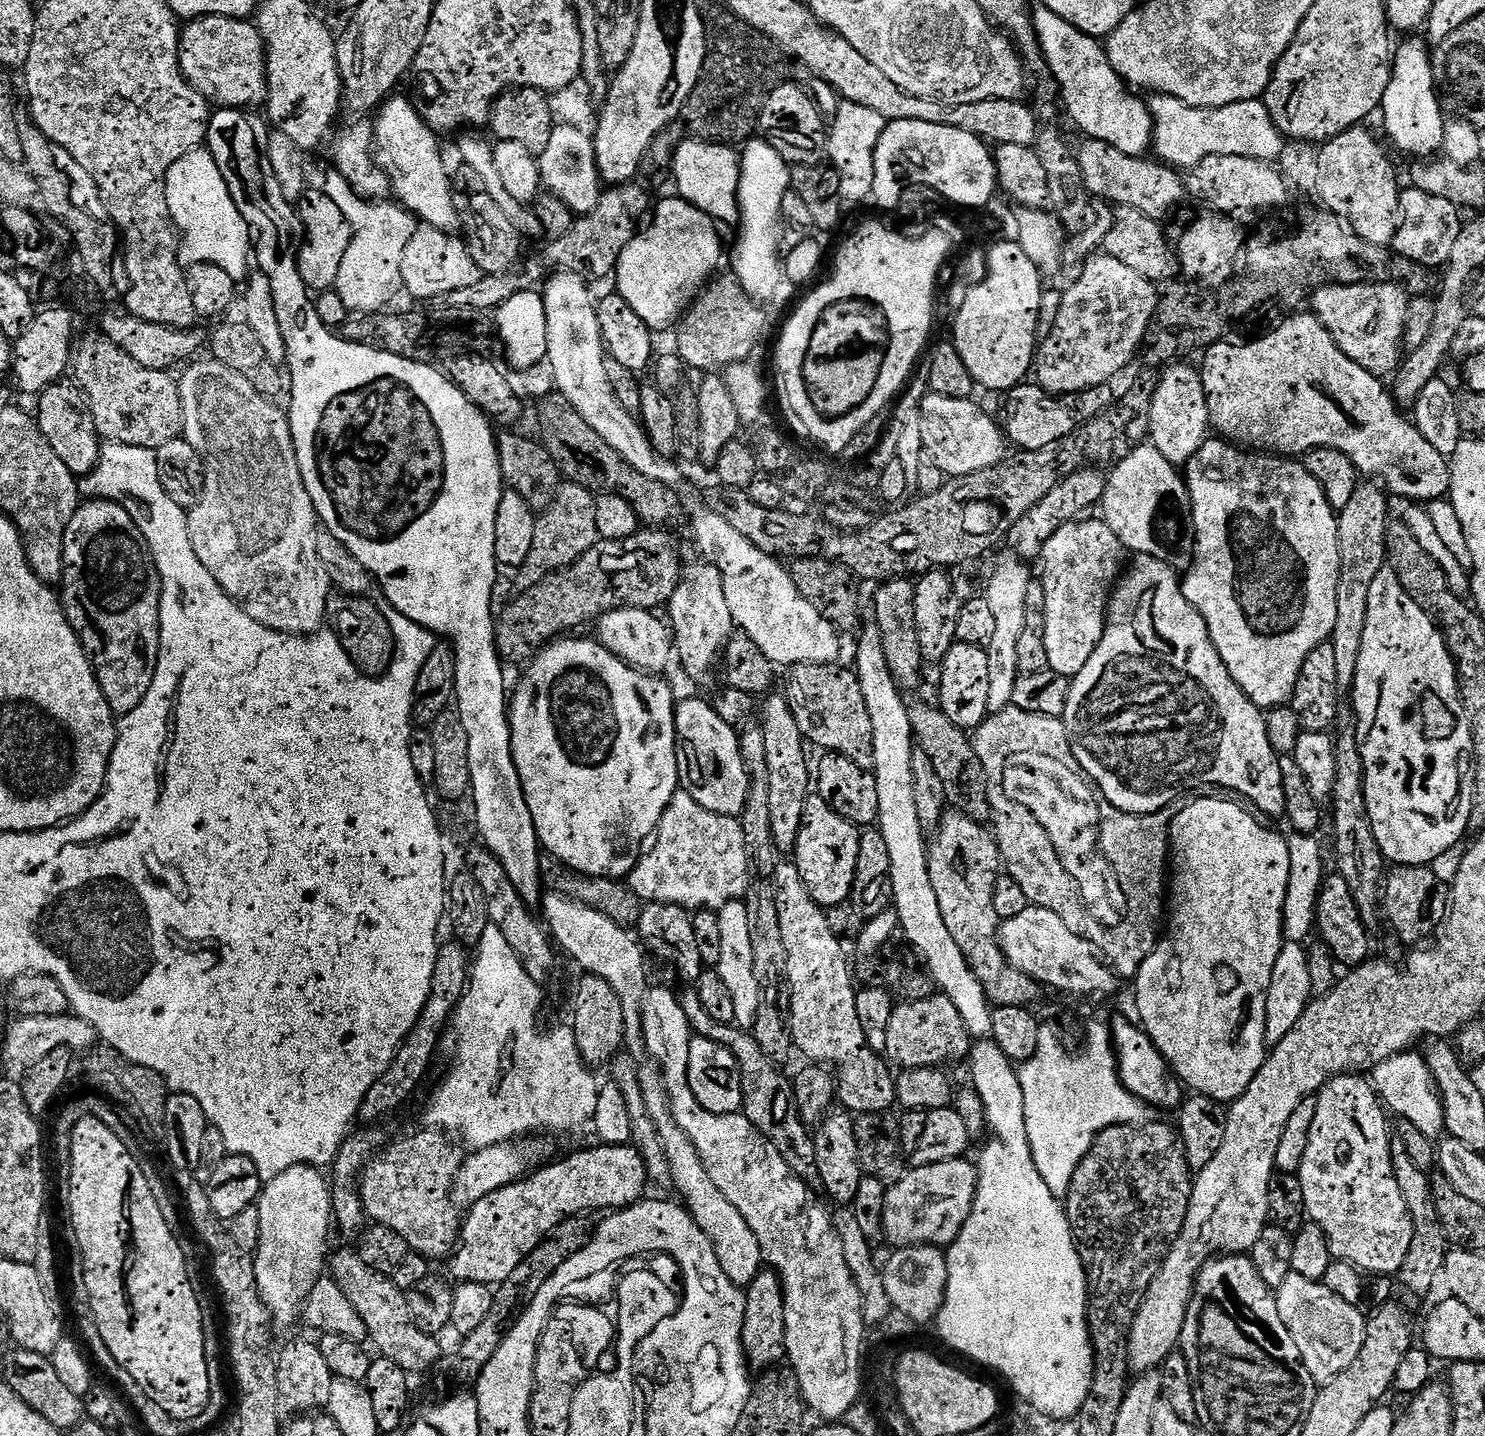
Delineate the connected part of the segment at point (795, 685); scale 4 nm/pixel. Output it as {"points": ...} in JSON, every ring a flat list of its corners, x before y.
{"points":[[795,664,787,669,788,690,786,697,790,710,798,722,805,741,817,744,825,753,845,756,858,766,874,769,874,725,870,722,870,710,866,710,866,698,862,698,862,686,851,667,840,668,835,664]]}

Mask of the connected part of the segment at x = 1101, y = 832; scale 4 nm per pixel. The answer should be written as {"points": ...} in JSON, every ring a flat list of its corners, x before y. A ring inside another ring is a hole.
{"points":[[1009,706,1000,712,991,713,975,729,971,742,984,767,988,805,992,807,990,820,996,823,994,835,1007,875,1020,879,1029,905,1058,914,1058,918,1066,922,1066,927,1086,938,1121,977,1132,978,1142,962,1146,962,1148,955,1156,949,1156,941,1162,935,1162,921,1166,916,1166,877,1170,872,1172,819,1198,800,1215,798,1239,803,1242,797,1230,787,1200,783,1154,814,1130,814,1115,808,1106,794,1102,794,1102,790,1088,779,1074,758,1071,744,1054,744,1056,748,1052,750,1056,750,1056,754,1036,752,1036,804,1028,808,1028,804,1018,806,1014,800,1002,798,1008,756,1018,750,1036,750,1036,732,1040,732,1040,724,1044,724,1044,728,1056,728,1056,719,1054,716,1030,714],[1058,826,1068,826,1068,843,1062,842,1062,830]]}

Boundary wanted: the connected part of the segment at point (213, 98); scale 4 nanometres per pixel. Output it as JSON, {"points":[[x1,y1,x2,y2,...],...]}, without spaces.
{"points":[[197,16,187,21,180,34,180,68,189,84,196,87,209,105,217,109,255,109,255,104,263,105,268,98,268,62,264,51,264,40,260,29,251,19,235,20,229,16]]}

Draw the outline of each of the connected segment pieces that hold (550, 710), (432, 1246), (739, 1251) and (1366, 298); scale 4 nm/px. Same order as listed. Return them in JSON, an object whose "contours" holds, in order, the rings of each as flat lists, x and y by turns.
{"contours":[[[557,638,552,641,551,644,540,649,536,653,534,659,527,665,524,677,520,680,520,685,516,688,516,693,511,693,510,696,510,719,512,721,512,749,514,750,514,762,518,766,518,774,520,775,520,781,524,787,524,793,526,794,526,806,530,806,530,814,534,818,534,826,536,827,536,833,540,839,540,847,545,853,548,852,559,863,571,868,573,872,579,872,582,876,610,876,613,878,627,878,629,874,634,870,636,861,640,859,642,855,642,849,645,847,646,841,655,833,656,829,660,826,660,819,662,814,670,806,672,801,672,795,681,787,682,781,680,778,680,756,678,755,678,745,676,743,676,705,678,703,677,697,672,697,672,688,664,681,659,675,642,672,639,668,631,668,629,664,622,658,618,658,610,650,606,650,599,639,591,638,592,640,572,640,576,638]],[[440,1130,428,1131,432,1132,416,1132,390,1145,385,1152,377,1151,368,1161,358,1187,364,1209,375,1223,398,1230,413,1253,436,1262,443,1256,444,1259,451,1257,458,1243,462,1216,452,1203,450,1169,453,1164,449,1137]],[[655,1063,640,1064,640,1085,642,1098,646,1098,646,1110,658,1130,669,1160,670,1180,676,1183,677,1190,685,1196,683,1199,696,1221,696,1227,706,1233,716,1247,716,1257,724,1273,735,1284,747,1286,762,1270,762,1257,754,1230,750,1230,746,1218,742,1218,742,1214,728,1201,726,1194,722,1194,722,1190,714,1186,704,1169,698,1150,687,1134,677,1126,670,1106,668,1088,664,1085,663,1075]],[[1329,284,1316,289,1310,308,1326,326,1342,354,1358,362,1367,372,1388,378,1401,365,1409,299,1408,293,1397,284]]]}

